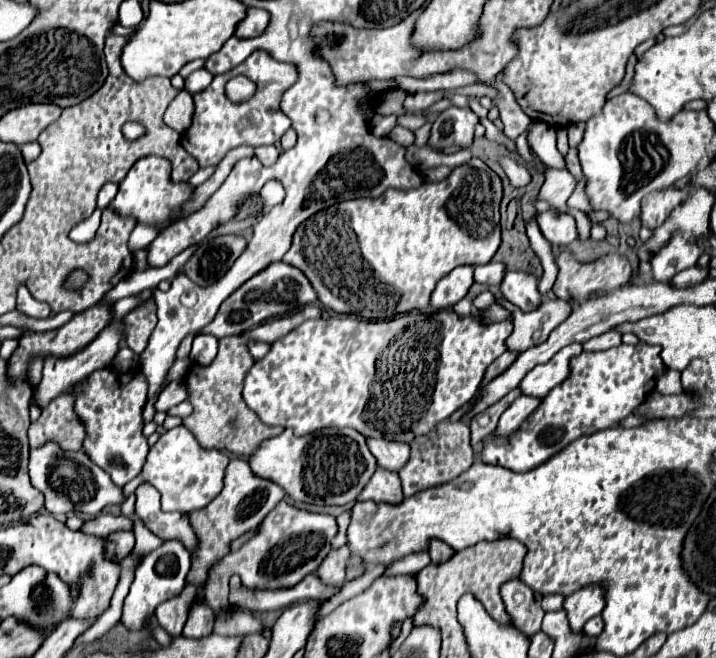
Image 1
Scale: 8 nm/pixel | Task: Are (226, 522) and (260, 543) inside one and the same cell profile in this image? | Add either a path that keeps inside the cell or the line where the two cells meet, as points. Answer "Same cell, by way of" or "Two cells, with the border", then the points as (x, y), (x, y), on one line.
Two cells, with the border (260, 526), (262, 524), (262, 521), (264, 521), (264, 519), (274, 510), (274, 507), (276, 507), (276, 505), (281, 500), (286, 499)

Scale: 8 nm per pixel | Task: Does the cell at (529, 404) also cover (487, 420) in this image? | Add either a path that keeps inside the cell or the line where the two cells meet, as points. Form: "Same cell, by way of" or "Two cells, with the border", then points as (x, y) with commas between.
Two cells, with the border (494, 434), (502, 413), (522, 395)

